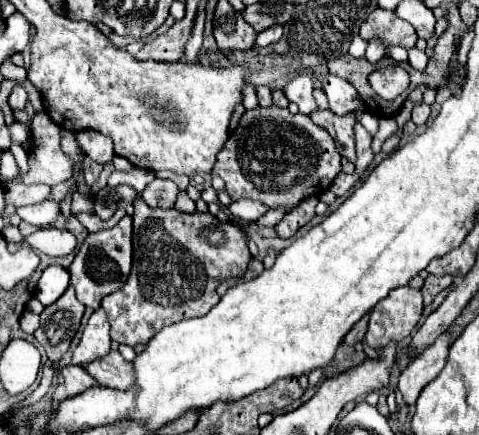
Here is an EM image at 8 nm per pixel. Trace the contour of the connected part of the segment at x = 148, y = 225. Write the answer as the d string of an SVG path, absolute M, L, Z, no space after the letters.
M138 195L136 201L134 201L134 215L132 215L132 219L134 219L134 263L132 263L132 273L130 273L130 277L126 279L126 283L124 283L124 287L122 287L120 291L114 291L112 295L106 295L104 301L102 301L102 309L108 313L108 321L110 321L110 327L112 327L112 331L110 331L112 341L116 341L116 343L126 343L126 345L130 345L130 347L134 347L134 345L138 345L138 343L144 343L144 345L146 345L164 325L172 325L172 323L178 323L178 321L182 321L182 319L206 315L206 313L210 311L210 307L220 301L220 297L218 297L218 293L216 293L216 287L218 287L224 279L228 279L228 277L242 277L242 275L246 273L246 267L248 267L248 261L250 261L250 251L248 251L248 243L246 243L244 233L242 233L234 223L222 223L222 221L218 221L218 219L216 219L214 215L210 215L210 213L200 213L200 211L196 211L196 213L182 213L182 211L176 211L174 207L170 207L170 209L154 207L154 209L152 209L152 207Z

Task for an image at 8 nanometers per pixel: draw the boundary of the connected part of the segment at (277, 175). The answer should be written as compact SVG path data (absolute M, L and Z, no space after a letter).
M274 105L248 109L242 115L212 169L212 173L224 179L226 193L232 201L252 199L270 209L282 205L292 209L312 195L322 195L330 189L340 171L340 153L328 131L312 123L308 115L292 115L288 109Z

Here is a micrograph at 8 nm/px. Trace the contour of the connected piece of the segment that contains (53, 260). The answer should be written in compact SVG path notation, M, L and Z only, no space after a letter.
M72 251L66 257L48 257L48 255L44 255L44 267L48 267L48 265L62 265L64 269L68 269L72 259L74 259L74 255L76 255L76 251Z

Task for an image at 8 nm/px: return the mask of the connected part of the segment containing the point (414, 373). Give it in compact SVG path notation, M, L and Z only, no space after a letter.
M448 327L432 345L428 345L422 353L418 353L410 365L400 373L398 389L406 401L406 405L414 405L420 395L420 391L438 377L438 373L444 369L450 349L450 337L452 329Z

